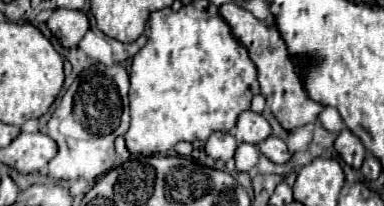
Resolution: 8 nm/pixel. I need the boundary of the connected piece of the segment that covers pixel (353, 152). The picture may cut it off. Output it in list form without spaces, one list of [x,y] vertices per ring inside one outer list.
[[[343,129],[339,137],[335,139],[335,151],[343,157],[347,165],[353,169],[359,169],[365,159],[365,147],[357,135],[353,135],[349,129]]]

